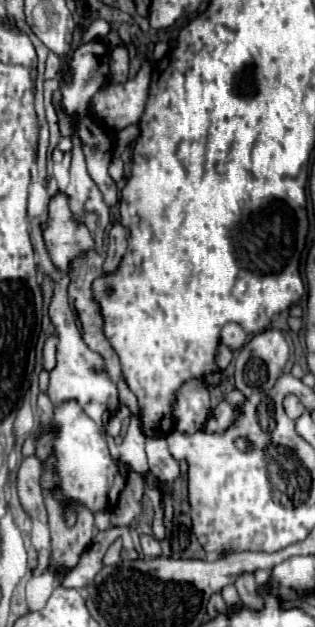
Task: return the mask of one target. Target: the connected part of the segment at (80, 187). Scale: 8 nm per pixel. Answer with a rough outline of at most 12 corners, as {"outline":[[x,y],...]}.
{"outline":[[72,134],[72,212],[92,236],[104,236],[110,210],[86,172],[78,134]]}

